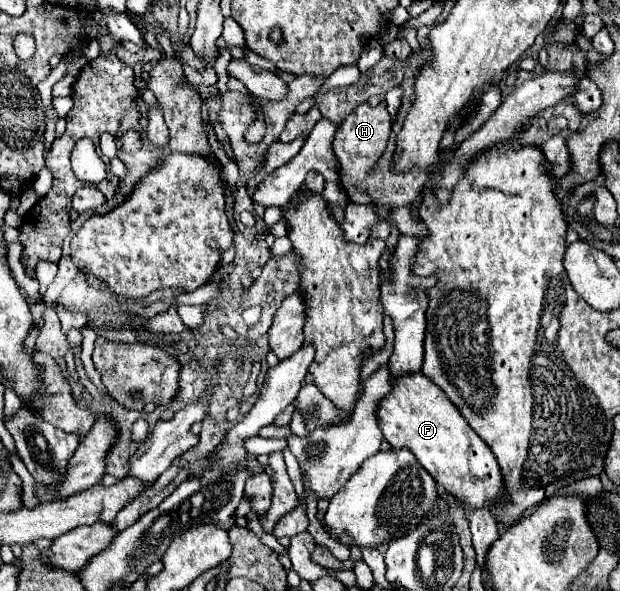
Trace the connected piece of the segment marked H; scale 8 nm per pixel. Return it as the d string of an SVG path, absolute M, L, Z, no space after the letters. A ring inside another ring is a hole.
M382 100L376 108L370 108L366 102L360 104L354 112L348 115L334 136L334 154L340 164L340 184L346 190L348 198L356 204L368 204L370 198L366 196L366 172L372 170L376 160L386 148L388 136L390 136L392 118L386 110L386 102Z

